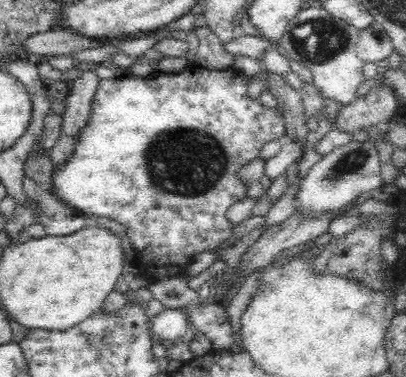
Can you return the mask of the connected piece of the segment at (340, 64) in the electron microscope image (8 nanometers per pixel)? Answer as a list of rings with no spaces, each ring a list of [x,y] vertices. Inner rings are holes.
[[[322,5],[318,8],[306,6],[288,23],[278,46],[287,57],[310,71],[313,85],[324,97],[346,106],[358,98],[356,90],[365,80],[364,64],[356,50],[358,32],[354,25],[322,10]]]

